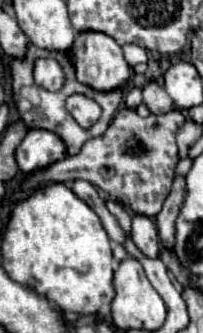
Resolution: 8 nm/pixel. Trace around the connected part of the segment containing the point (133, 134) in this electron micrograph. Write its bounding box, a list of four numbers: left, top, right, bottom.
[20,108,184,218]

